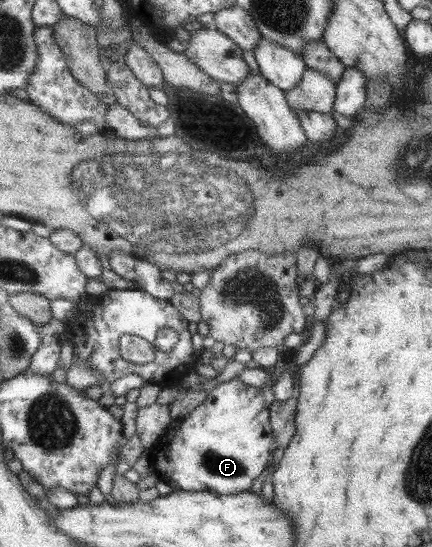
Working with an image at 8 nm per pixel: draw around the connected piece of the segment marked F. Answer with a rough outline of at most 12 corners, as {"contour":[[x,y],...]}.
{"contour":[[217,385],[149,449],[187,492],[250,491],[277,446],[261,388]]}

